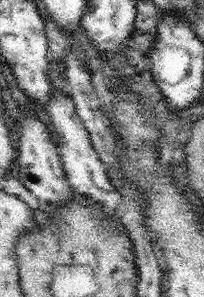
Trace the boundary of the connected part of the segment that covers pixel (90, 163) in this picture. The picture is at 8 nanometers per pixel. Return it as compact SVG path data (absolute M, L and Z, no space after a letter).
M52 87L51 101L47 103L45 109L51 117L50 121L55 126L60 159L63 167L65 167L65 175L67 175L67 181L69 181L73 193L85 195L85 199L89 199L91 203L97 203L103 209L105 217L111 217L117 211L117 207L121 207L121 197L119 197L119 192L109 184L109 177L107 177L102 161L99 160L97 151L91 143L89 131L85 129L85 125L77 115L75 101L71 99L67 92L63 93L63 91Z

